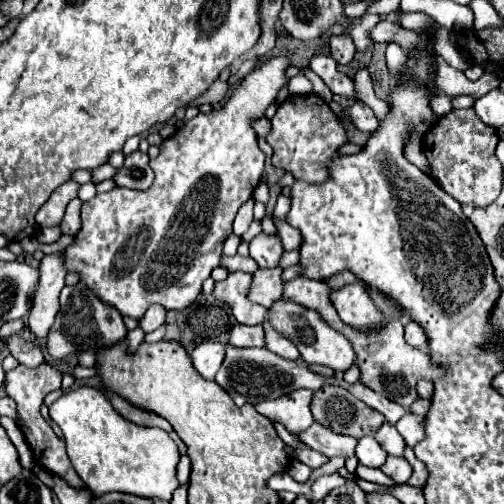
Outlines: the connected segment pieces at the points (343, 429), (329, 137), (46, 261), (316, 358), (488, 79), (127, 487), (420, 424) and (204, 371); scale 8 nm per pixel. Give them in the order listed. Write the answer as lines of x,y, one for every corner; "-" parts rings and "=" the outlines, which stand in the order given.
324,385
314,393
312,415
324,427
356,439
374,435
384,423
384,417
378,411
366,407
360,399
352,397
338,385
=
314,93
308,97
288,97
284,103
280,103
270,123
272,129
266,135
266,141
274,149
272,165
290,171
296,179
306,183
326,181
326,163
336,155
336,149
348,141
340,119
332,113
328,103
=
62,253
46,255
40,263
40,283
36,289
36,297
32,299
32,309
28,315
28,327
36,337
46,337
54,317
60,309
58,295
64,287
64,261
60,257
=
276,301
270,307
268,317
270,317
274,329
278,333
282,333
284,337
288,337
298,347
298,351
306,363
326,365
326,367
330,367
334,371
342,371
342,373
348,371
348,367
352,367
356,363
356,353
354,353
350,341
346,337
342,337
342,333
338,333
330,325
326,325
316,311
296,305
292,301
=
438,57
438,71
436,71
436,87
444,91
450,97
456,95
486,95
488,91
496,89
500,85
500,79
492,73
484,73
478,81
466,79
466,75
458,69
452,69
442,57
=
92,387
68,391
48,409
52,421
62,429
72,467
94,497
120,491
148,499
172,499
174,489
180,485
176,479
180,451
166,431
154,431
126,421
114,411
106,395
=
406,413
404,419
400,419
396,425
394,425
408,447
414,447
418,441
424,439
424,417
418,417
414,413
=
202,341
192,353
190,353
194,369
204,377
204,379
214,379
218,373
222,361
224,361
224,343
216,341

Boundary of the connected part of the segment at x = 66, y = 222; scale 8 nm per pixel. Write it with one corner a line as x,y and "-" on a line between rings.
78,197
68,203
66,213
60,221
62,235
76,235
80,231
80,207
82,207
82,201

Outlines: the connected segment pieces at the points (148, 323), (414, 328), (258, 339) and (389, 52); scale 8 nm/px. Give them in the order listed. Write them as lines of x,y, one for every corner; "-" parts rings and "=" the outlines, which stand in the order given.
152,305
144,317
140,319
140,327
144,333
150,333
154,329
158,329
160,325
164,325
164,319
166,319
166,311
160,307
160,305
=
412,321
406,325
404,337
406,337
406,343
412,345
412,347
418,347
418,349
426,349
428,347
428,339
426,339
422,327
416,325
416,323
412,323
=
232,325
230,327
230,339
236,347
264,347
264,329
262,325
248,327
248,325
=
390,41
386,47
386,61
388,61
388,69
390,73
396,77
396,73
400,73
402,65
404,65
404,51
396,41

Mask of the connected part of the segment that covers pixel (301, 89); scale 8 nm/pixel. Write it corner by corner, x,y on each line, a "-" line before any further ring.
296,75
288,81
288,91
290,95
308,95
312,93
312,85
304,75

